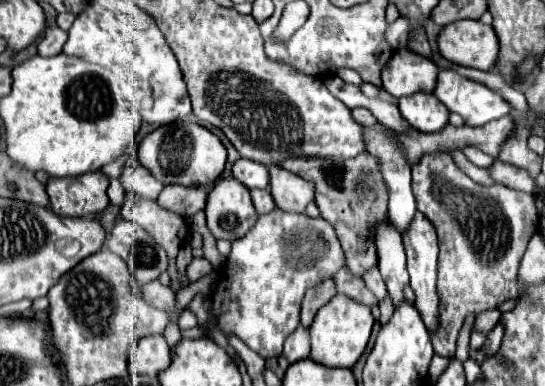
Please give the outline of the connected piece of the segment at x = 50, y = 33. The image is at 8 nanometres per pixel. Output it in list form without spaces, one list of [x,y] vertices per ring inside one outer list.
[[[52,23],[50,29],[46,31],[44,41],[38,45],[38,55],[42,55],[42,57],[60,55],[64,43],[66,43],[66,33],[62,29],[58,29],[56,23]]]

